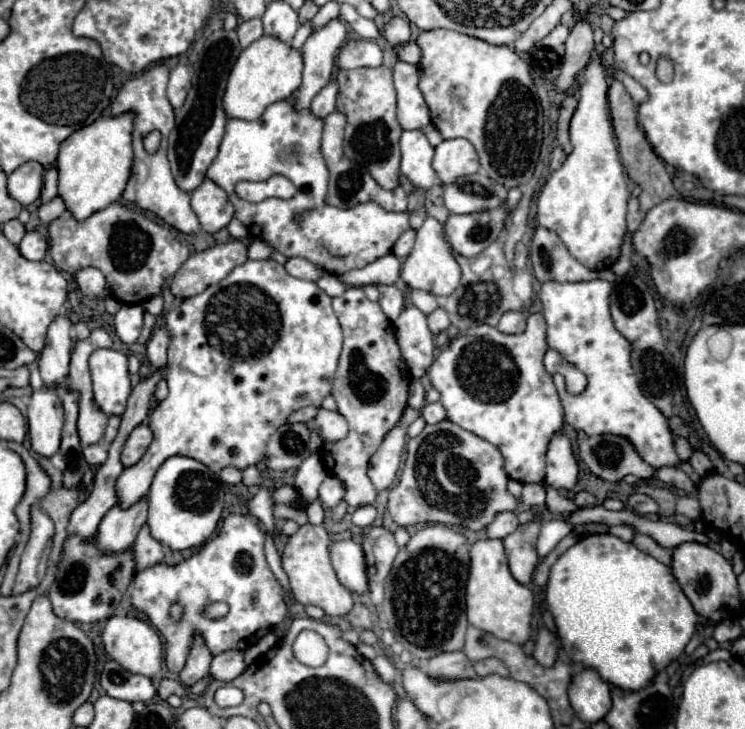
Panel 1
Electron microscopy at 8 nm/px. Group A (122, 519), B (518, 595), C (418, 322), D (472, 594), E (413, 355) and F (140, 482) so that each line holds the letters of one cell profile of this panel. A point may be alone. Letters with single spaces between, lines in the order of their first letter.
A
B D
C E
F

